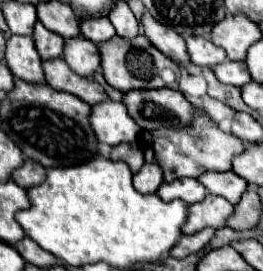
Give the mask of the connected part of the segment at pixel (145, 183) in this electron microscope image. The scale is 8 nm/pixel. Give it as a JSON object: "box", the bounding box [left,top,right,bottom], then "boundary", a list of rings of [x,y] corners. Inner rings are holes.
{"box":[134,163,162,193],"boundary":[[[144,163],[142,169],[134,175],[134,187],[140,193],[156,193],[156,189],[162,185],[162,169],[158,165]]]}

